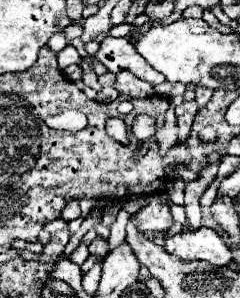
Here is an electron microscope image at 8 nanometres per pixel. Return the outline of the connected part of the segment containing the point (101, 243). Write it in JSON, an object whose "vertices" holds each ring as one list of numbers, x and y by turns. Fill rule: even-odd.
{"vertices":[[96,236,96,238,92,240,92,244,90,244,90,254,106,256,106,254,108,254,108,250,110,250,108,240,106,240,106,238,102,238,102,236]]}

